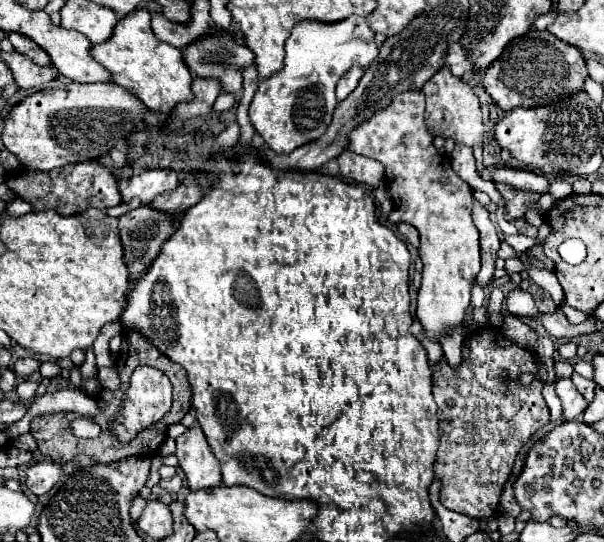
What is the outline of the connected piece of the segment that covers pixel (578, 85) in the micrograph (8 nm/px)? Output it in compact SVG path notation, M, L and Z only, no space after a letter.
M532 28L528 34L514 38L502 52L502 56L482 74L484 90L502 110L546 106L550 102L568 98L578 90L584 90L588 68L582 52L550 34Z

